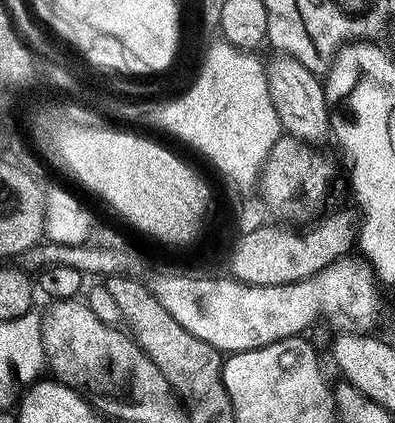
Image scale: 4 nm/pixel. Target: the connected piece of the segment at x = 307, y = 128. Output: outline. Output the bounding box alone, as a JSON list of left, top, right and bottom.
[265,55,330,145]

